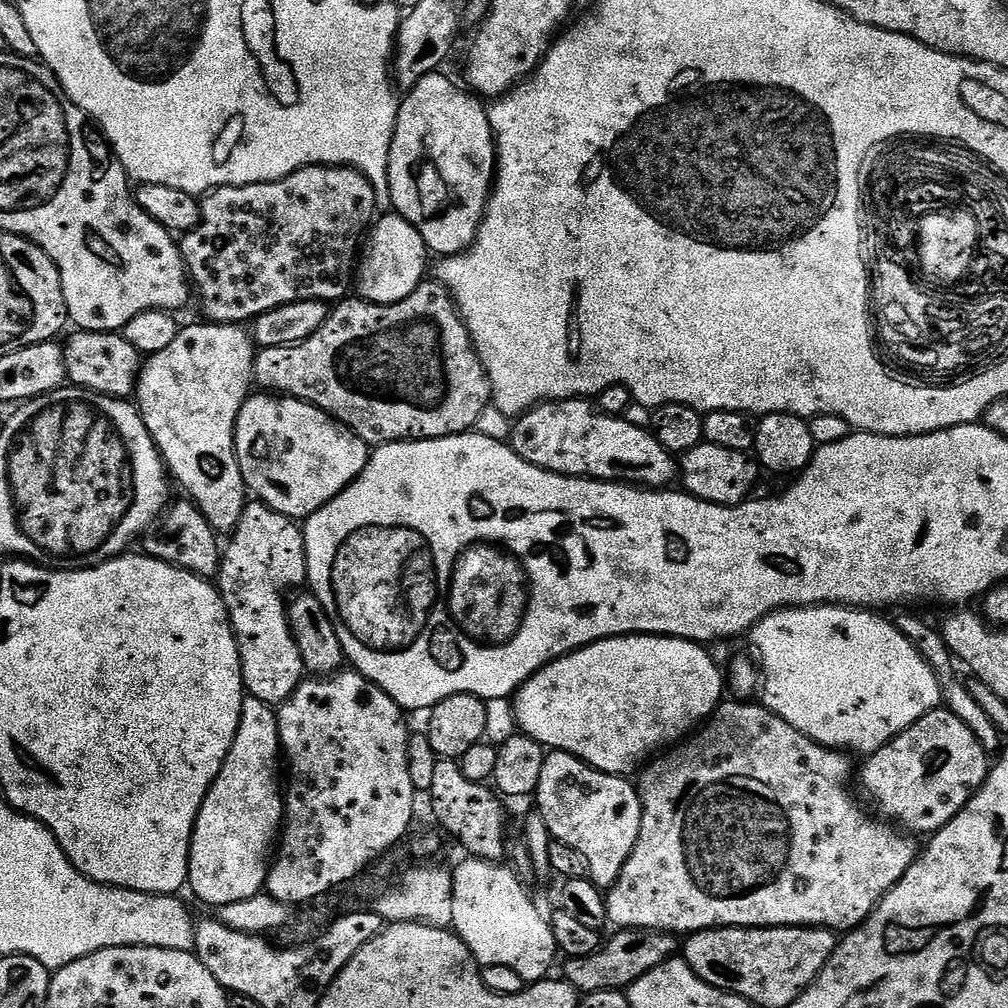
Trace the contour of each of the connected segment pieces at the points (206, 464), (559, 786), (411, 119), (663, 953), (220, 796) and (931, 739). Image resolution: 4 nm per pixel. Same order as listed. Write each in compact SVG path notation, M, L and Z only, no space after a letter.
M199 323L189 328L181 327L180 333L174 342L170 342L170 346L166 346L166 350L158 350L158 354L147 357L141 363L134 404L164 459L164 467L168 469L171 479L175 483L177 480L188 491L187 499L199 508L216 533L231 534L242 518L246 503L246 485L236 453L236 419L254 388L258 349L247 327Z
M552 750L545 755L542 778L534 793L535 807L545 819L552 840L566 842L590 862L593 884L607 890L616 883L638 842L642 806L635 783L623 776L600 772L569 752Z
M431 72L399 101L386 177L386 193L396 207L395 215L406 218L422 234L429 253L437 252L440 258L459 256L475 242L496 171L489 109L442 73Z
M646 928L620 930L615 934L617 936L609 944L607 941L594 954L565 959L563 979L569 980L582 994L611 988L627 990L635 980L642 978L642 974L654 970L654 966L658 966L663 960L675 957L678 952L678 940L672 934Z
M245 695L242 706L242 718L238 722L238 734L234 738L234 746L230 754L226 754L226 762L218 774L218 778L212 784L208 796L204 799L202 810L196 819L196 828L192 831L192 852L188 855L188 884L192 892L204 904L213 904L213 909L219 910L230 902L242 902L246 898L254 898L265 891L268 883L268 869L270 861L274 856L274 845L282 832L282 825L286 820L286 796L282 791L282 780L280 784L280 768L282 772L282 749L280 747L280 731L276 721L277 709L271 704L262 702L258 698Z
M944 706L935 708L930 714L914 722L914 726L895 736L865 760L868 760L864 764L865 794L872 799L873 806L877 808L875 811L885 821L895 822L908 834L935 834L945 828L967 806L969 798L981 788L990 771L990 756L984 752L978 738L971 733L966 722Z

